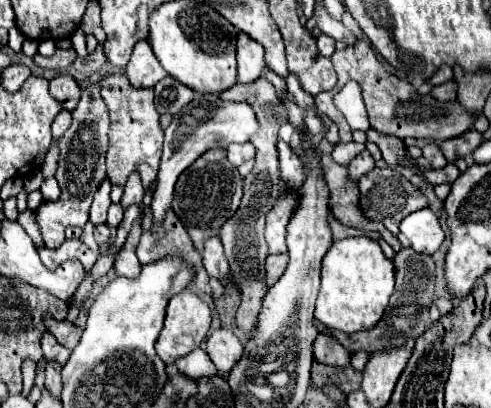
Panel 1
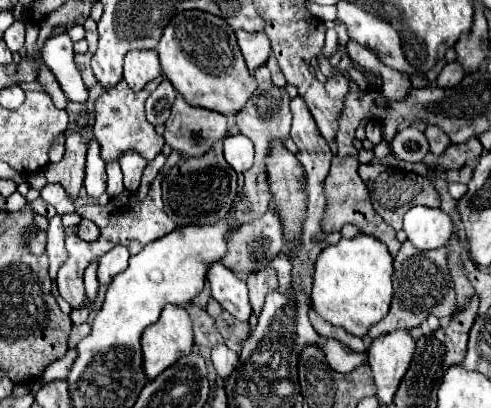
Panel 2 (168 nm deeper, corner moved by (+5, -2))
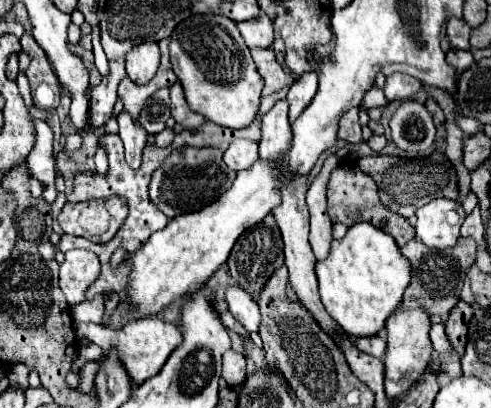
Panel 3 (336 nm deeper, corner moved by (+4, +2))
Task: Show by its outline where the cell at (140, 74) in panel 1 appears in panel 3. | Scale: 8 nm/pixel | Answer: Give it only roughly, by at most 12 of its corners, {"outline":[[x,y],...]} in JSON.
{"outline":[[156,42],[126,54],[126,74],[136,84],[152,80],[160,64]]}

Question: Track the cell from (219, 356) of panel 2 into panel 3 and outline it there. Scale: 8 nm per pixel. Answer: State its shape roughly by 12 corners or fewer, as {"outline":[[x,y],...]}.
{"outline":[[224,352],[222,378],[242,384],[246,360],[240,352]]}

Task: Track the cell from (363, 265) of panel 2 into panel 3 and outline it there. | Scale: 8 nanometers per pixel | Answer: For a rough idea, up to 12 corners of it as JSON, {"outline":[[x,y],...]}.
{"outline":[[360,222],[316,262],[322,304],[352,338],[376,336],[410,264]]}

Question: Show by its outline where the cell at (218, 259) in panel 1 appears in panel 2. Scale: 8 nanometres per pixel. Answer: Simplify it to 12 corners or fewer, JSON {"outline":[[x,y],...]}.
{"outline":[[219,262],[209,268],[213,298],[239,322],[249,322],[245,280]]}

